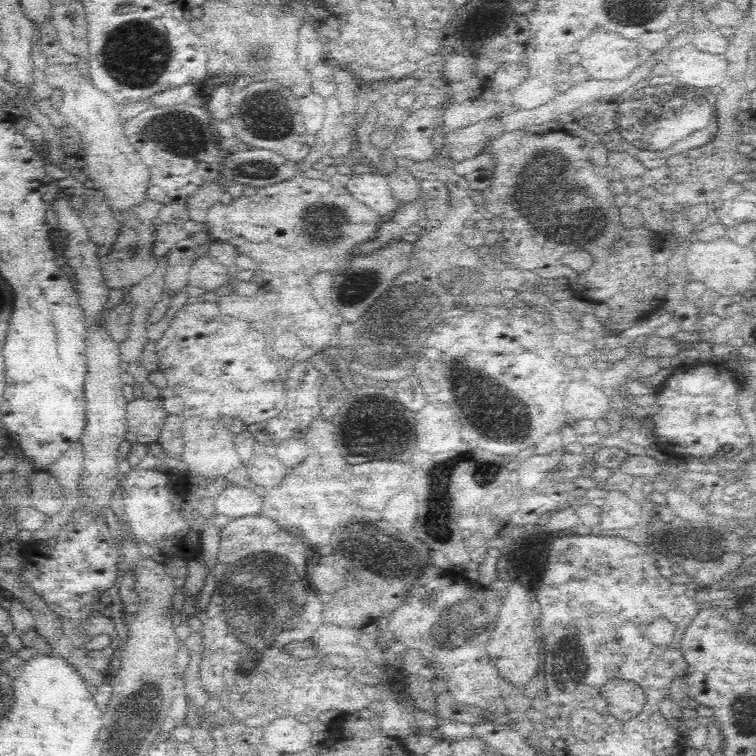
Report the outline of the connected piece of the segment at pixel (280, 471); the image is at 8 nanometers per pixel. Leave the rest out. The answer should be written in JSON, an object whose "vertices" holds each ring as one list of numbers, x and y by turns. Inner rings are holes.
{"vertices":[[256,453,244,464,252,486,274,488,278,486,287,473,287,466,275,453]]}

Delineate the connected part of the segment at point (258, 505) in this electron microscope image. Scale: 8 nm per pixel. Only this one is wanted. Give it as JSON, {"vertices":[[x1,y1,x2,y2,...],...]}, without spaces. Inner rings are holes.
{"vertices":[[232,486,221,492,215,500,216,513,232,521,261,515,263,500,251,487]]}

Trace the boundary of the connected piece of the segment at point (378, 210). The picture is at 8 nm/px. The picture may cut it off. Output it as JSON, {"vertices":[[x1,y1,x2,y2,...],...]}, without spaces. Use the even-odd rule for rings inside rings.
{"vertices":[[374,173,352,175,346,187,358,201,369,206,379,217,391,216,397,208,398,202,386,176]]}

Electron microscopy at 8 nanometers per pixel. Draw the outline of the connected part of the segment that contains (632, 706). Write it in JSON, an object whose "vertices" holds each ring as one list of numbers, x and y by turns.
{"vertices":[[610,680,602,688,602,696,608,700,610,714,624,722,636,718,646,704,646,695,642,687,629,680]]}

